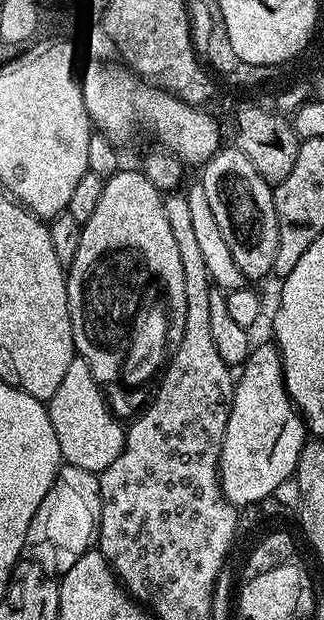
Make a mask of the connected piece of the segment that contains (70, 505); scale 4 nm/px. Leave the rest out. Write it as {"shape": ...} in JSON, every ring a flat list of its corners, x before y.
{"shape":[[63,463,58,467,58,474,48,495,44,495,44,503,40,503,40,507,36,507,36,515,32,515,26,539,31,546,43,545,44,548,54,552,47,555,45,564,55,574,61,575,97,542,100,522,102,512,98,474]]}

